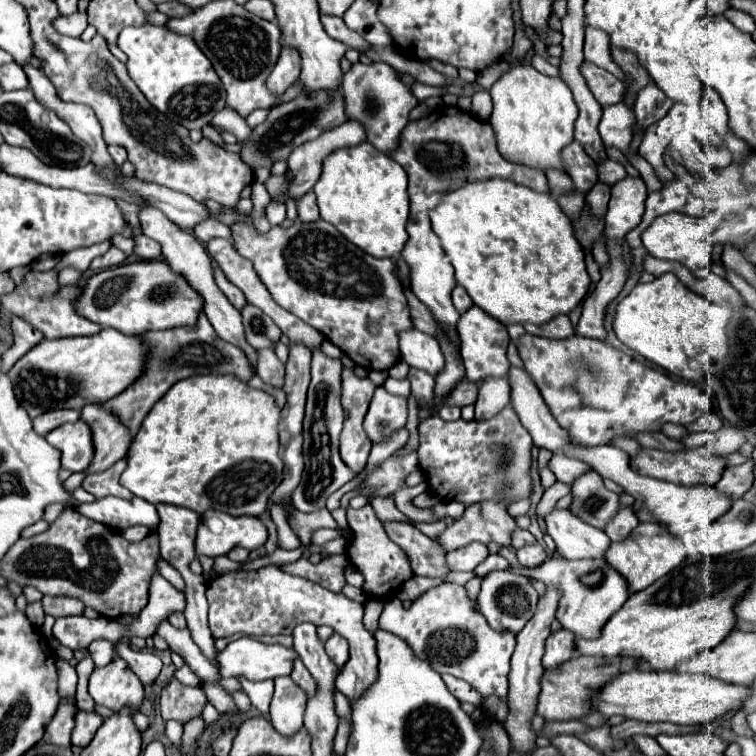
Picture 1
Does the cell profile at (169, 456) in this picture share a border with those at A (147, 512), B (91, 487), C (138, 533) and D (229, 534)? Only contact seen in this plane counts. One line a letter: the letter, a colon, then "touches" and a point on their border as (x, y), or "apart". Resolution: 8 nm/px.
A: touches (145, 499)
B: touches (120, 477)
C: apart
D: touches (229, 514)

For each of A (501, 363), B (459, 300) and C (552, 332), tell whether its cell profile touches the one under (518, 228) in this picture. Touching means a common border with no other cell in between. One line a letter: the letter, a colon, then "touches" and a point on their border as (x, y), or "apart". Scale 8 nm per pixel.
A: touches (489, 315)
B: touches (466, 292)
C: touches (545, 322)

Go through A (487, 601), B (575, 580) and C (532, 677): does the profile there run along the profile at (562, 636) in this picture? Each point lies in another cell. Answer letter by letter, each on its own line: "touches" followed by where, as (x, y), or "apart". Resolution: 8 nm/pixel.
A: apart
B: touches (567, 629)
C: touches (543, 650)

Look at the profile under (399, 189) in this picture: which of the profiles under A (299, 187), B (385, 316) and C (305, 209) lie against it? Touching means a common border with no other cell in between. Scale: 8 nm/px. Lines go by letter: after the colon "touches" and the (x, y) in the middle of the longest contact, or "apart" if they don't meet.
A: touches (331, 154)
B: touches (353, 242)
C: touches (317, 203)

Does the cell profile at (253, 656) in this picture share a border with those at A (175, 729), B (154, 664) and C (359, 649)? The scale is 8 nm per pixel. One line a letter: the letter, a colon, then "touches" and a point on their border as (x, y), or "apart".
A: apart
B: apart
C: touches (250, 636)

